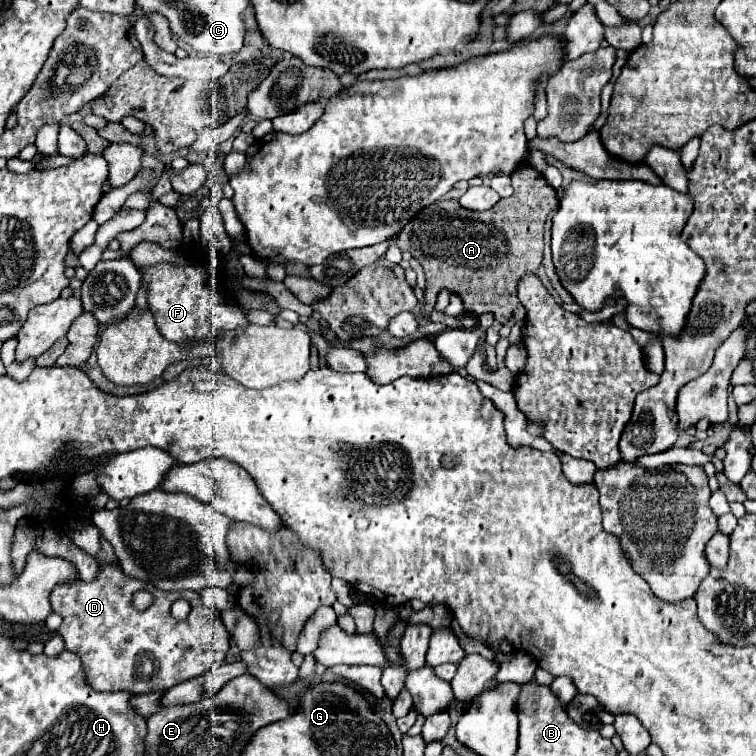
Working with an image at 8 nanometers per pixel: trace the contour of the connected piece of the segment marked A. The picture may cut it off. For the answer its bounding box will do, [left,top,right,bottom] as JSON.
[395,165,559,323]

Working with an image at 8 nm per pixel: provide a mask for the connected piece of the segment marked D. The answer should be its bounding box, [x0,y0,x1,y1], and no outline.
[49,565,229,695]

